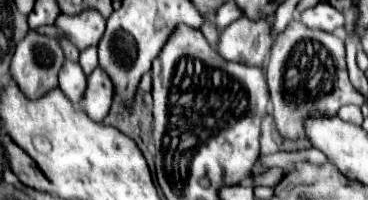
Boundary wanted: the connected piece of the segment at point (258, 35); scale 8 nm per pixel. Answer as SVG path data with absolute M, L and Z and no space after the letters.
M246 17L236 19L220 31L216 51L226 59L246 65L264 65L270 51L270 21L250 21Z

